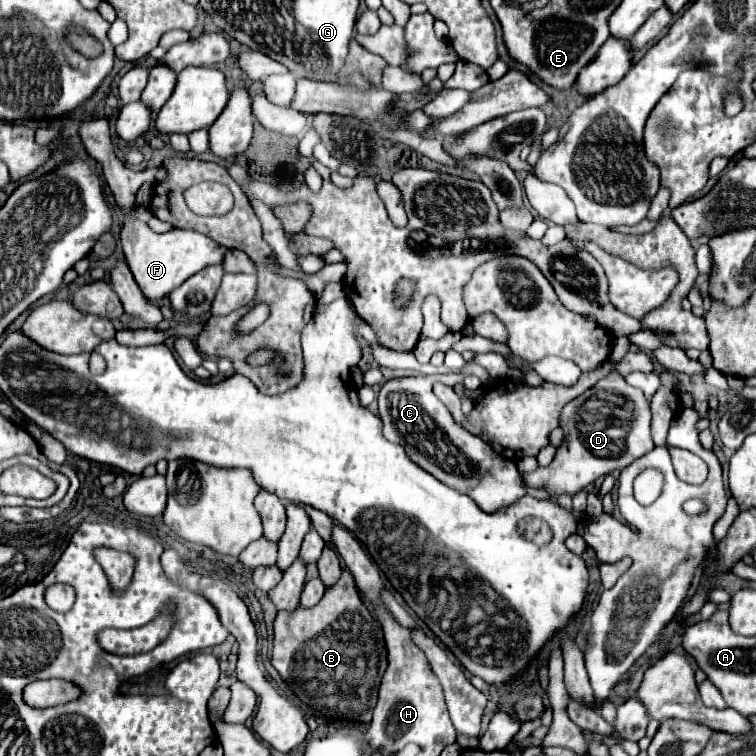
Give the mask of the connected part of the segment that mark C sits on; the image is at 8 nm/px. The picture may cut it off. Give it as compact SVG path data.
M403 376L387 380L377 396L383 436L401 444L411 462L441 480L443 484L467 494L483 512L495 512L499 506L513 504L525 496L517 466L499 456L487 442L465 430L453 420L445 404L433 394L435 376Z

